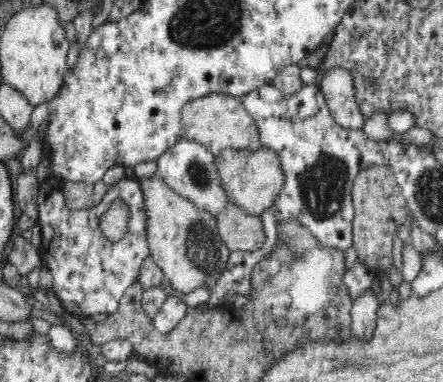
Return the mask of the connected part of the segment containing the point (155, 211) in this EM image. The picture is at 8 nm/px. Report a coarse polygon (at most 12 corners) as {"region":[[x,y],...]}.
{"region":[[158,174],[137,181],[165,286],[212,292],[230,250],[215,217]]}

